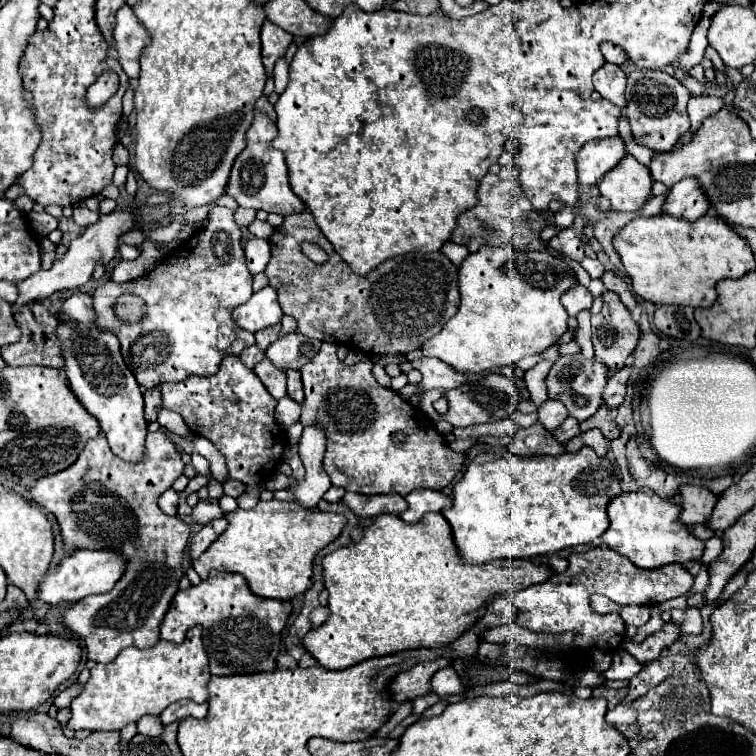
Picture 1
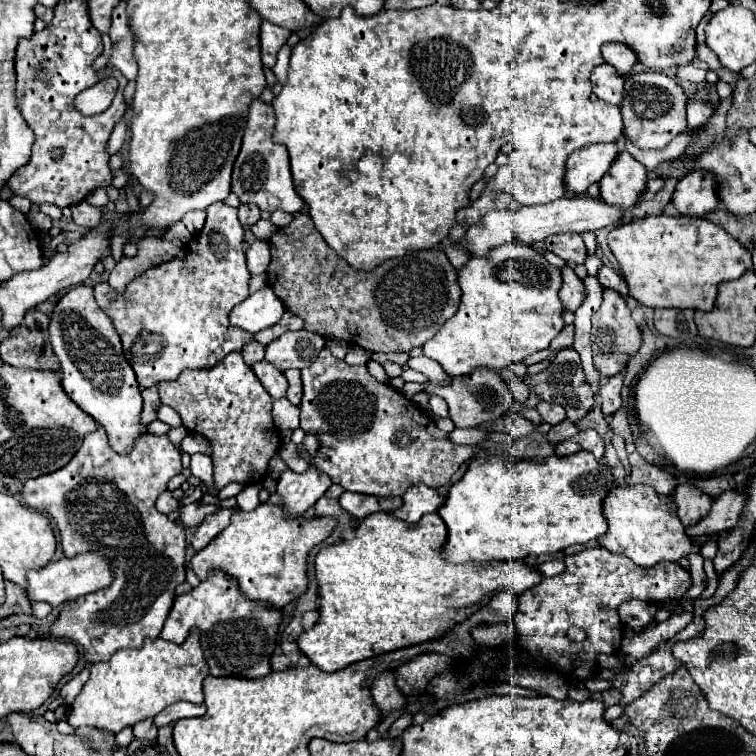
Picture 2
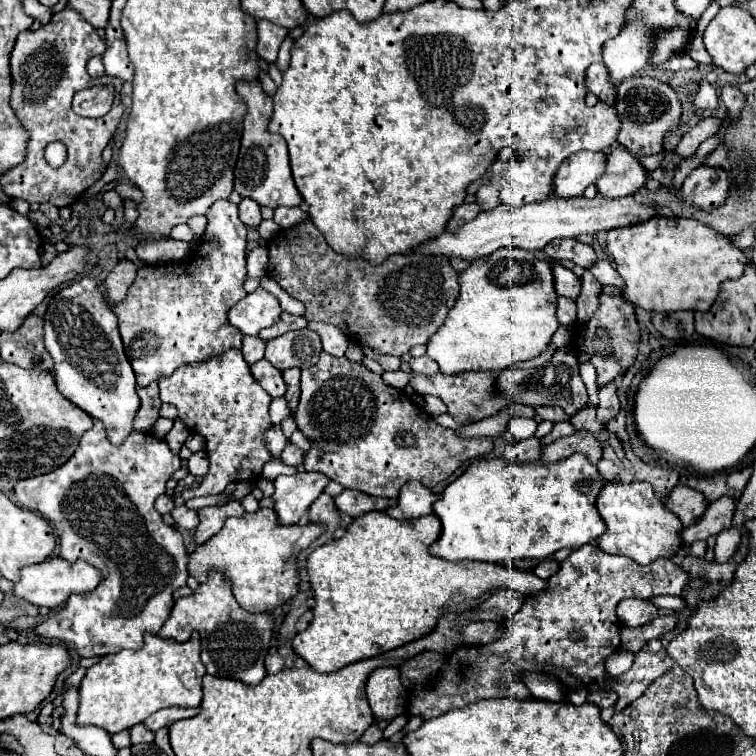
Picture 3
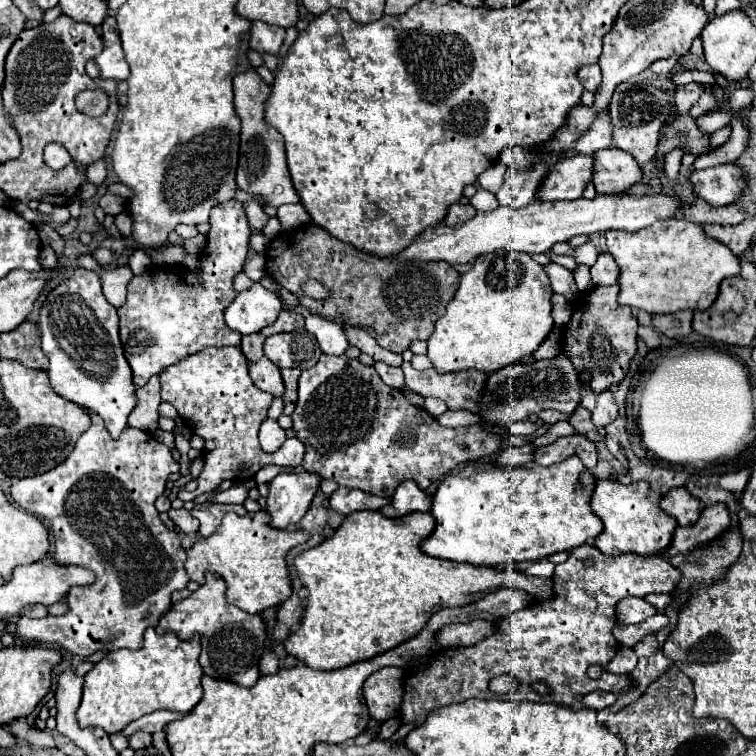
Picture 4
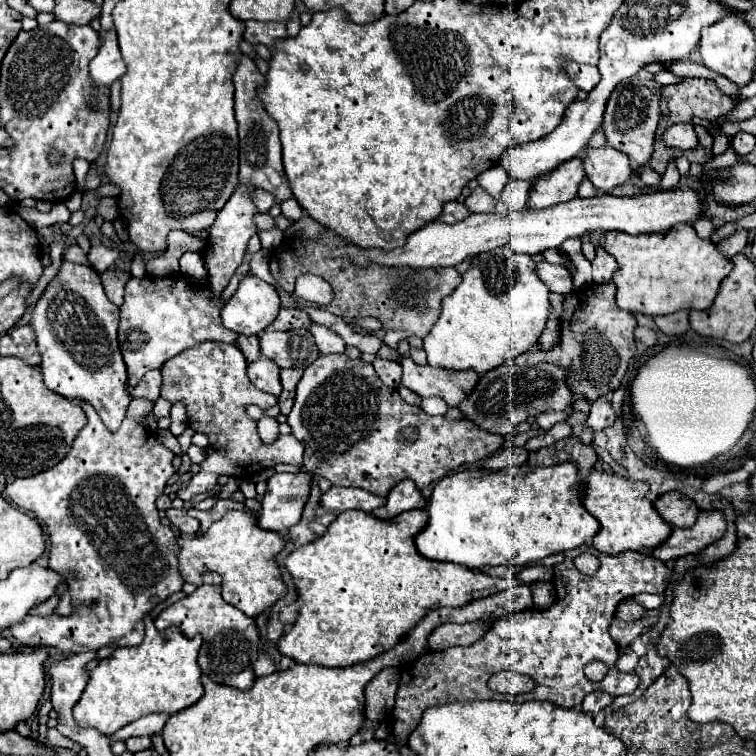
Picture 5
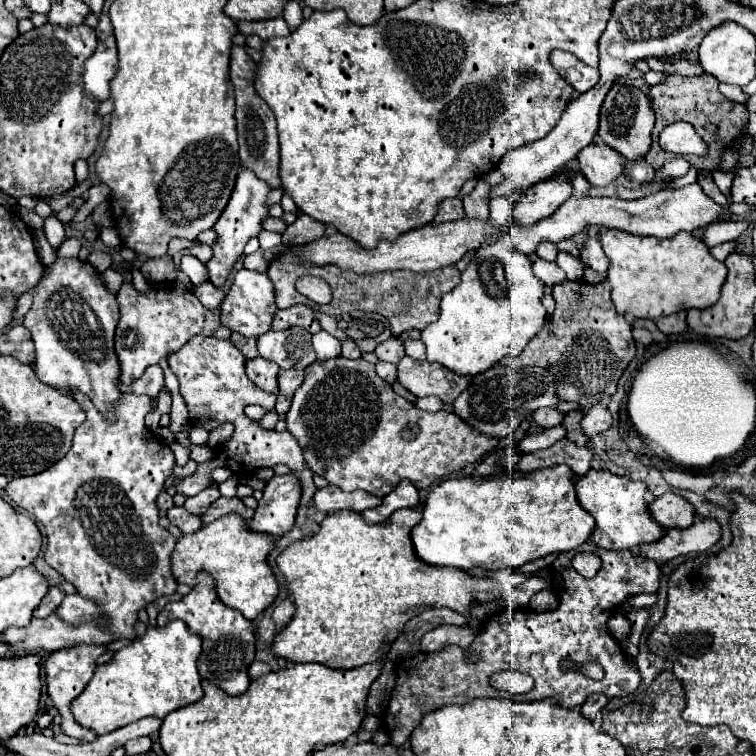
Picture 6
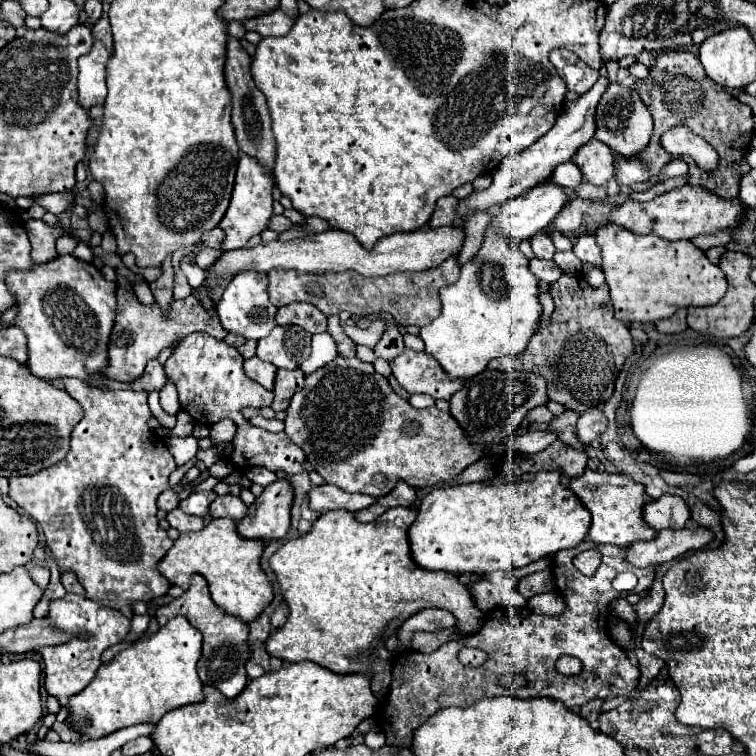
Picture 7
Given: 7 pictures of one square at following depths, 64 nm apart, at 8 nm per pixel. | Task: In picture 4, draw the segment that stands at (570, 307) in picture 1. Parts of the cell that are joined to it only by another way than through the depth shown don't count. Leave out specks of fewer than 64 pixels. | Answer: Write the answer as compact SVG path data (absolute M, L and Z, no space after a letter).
M546 264L544 272L548 274L548 280L550 280L550 286L552 286L554 294L562 294L566 298L576 298L578 296L578 288L574 284L574 278L572 278L570 270L566 270L558 264Z

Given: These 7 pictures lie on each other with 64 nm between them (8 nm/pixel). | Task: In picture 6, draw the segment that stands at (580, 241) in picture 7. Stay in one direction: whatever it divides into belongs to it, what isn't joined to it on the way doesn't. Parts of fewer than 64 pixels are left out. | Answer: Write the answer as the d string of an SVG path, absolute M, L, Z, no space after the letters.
M588 238L584 242L584 246L580 248L580 260L584 260L590 268L594 268L600 274L606 274L606 270L608 270L608 258L602 252L598 238Z

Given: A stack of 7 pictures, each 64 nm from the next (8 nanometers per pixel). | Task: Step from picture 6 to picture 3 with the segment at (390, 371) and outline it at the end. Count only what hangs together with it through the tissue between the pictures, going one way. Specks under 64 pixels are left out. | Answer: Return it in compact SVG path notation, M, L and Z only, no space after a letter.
M386 370L386 372L382 374L382 380L384 380L388 386L394 386L394 388L406 388L406 384L408 384L408 374L402 372L402 370L396 370L396 372Z

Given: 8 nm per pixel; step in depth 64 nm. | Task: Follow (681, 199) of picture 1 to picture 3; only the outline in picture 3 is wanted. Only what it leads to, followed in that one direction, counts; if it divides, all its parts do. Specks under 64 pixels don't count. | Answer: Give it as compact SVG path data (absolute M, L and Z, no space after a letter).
M698 166L682 184L682 196L686 202L700 210L714 210L730 196L730 178L724 168Z

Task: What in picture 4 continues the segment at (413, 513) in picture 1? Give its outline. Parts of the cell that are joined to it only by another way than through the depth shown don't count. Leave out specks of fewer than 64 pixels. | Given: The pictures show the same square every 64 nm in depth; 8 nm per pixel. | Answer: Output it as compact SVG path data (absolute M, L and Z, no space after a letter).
M404 480L388 506L384 506L380 510L380 514L388 516L388 518L400 518L404 514L410 514L410 512L428 512L430 510L430 498L426 496L426 492L422 492L416 482L412 480Z

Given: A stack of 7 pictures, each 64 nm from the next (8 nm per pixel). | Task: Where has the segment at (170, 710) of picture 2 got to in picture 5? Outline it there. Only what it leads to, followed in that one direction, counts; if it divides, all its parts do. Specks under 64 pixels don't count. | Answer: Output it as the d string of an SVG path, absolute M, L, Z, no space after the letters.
M150 714L150 716L142 716L138 718L136 722L130 722L128 726L120 728L118 732L110 734L108 736L109 743L112 744L115 741L126 741L131 737L138 736L152 736L152 734L158 734L162 730L162 726L166 724L168 720L168 714Z

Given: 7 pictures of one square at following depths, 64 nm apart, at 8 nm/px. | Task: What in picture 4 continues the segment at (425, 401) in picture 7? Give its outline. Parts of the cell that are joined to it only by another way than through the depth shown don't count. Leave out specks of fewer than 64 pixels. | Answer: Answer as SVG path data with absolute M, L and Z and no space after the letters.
M426 398L426 402L424 402L424 410L426 410L428 414L432 414L434 418L438 418L438 416L444 414L448 408L446 408L446 404L444 404L440 398Z

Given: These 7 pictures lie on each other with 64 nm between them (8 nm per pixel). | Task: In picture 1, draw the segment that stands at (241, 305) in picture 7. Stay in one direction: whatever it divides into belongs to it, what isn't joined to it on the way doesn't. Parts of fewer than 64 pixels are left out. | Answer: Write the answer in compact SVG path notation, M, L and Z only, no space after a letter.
M272 286L254 292L246 304L238 306L232 312L232 320L240 328L250 332L258 332L262 328L274 326L280 322L280 318L282 318L282 308L278 304L276 290L272 290Z

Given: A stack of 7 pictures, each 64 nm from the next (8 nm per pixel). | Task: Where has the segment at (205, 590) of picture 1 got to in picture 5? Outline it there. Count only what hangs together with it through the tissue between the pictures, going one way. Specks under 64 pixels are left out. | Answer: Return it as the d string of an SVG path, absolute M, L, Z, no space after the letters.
M216 572L204 574L204 584L198 586L190 596L184 600L164 608L156 618L156 628L164 630L166 626L180 626L180 630L188 636L200 634L202 648L198 656L198 664L202 672L218 684L232 686L238 690L248 690L254 684L252 664L258 658L258 630L250 616L240 612L238 608L226 604L220 596L220 576Z

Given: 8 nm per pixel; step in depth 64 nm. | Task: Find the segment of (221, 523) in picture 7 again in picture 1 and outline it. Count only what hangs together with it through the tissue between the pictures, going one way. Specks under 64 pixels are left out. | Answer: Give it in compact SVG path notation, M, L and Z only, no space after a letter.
M258 502L252 510L234 510L226 514L230 526L222 532L210 548L192 562L192 568L204 580L212 568L242 574L252 594L290 602L294 596L304 594L312 586L312 560L314 554L332 542L346 518L332 512L312 512L292 502Z

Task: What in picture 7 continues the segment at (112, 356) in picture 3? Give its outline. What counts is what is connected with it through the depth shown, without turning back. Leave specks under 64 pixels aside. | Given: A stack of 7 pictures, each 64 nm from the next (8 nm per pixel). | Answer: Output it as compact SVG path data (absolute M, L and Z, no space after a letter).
M72 254L56 256L50 262L34 264L32 270L8 270L6 272L8 292L16 298L18 314L14 326L24 330L28 342L28 362L26 366L34 376L44 380L60 380L66 376L76 376L88 382L88 374L100 374L108 358L108 336L116 318L116 282L110 282L92 264L78 260Z

